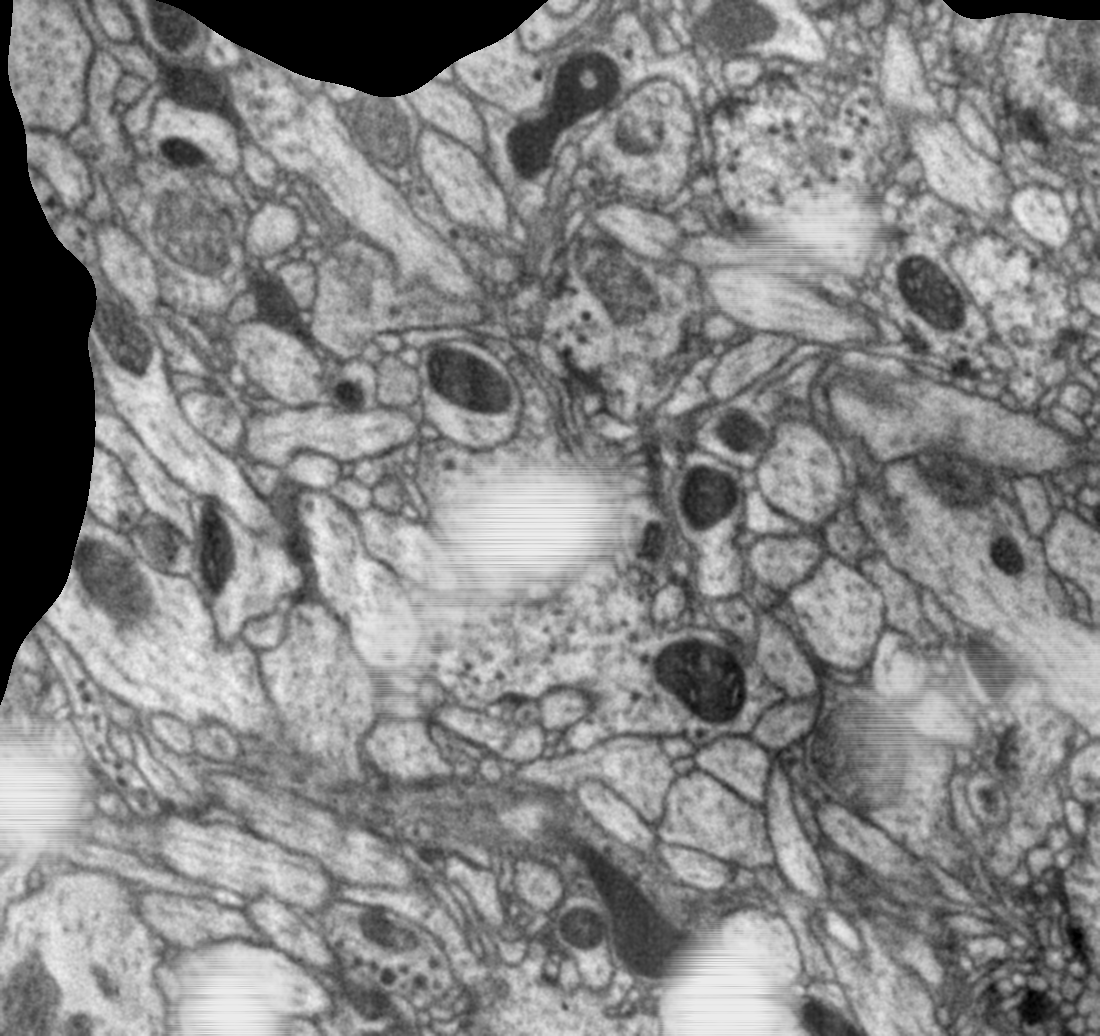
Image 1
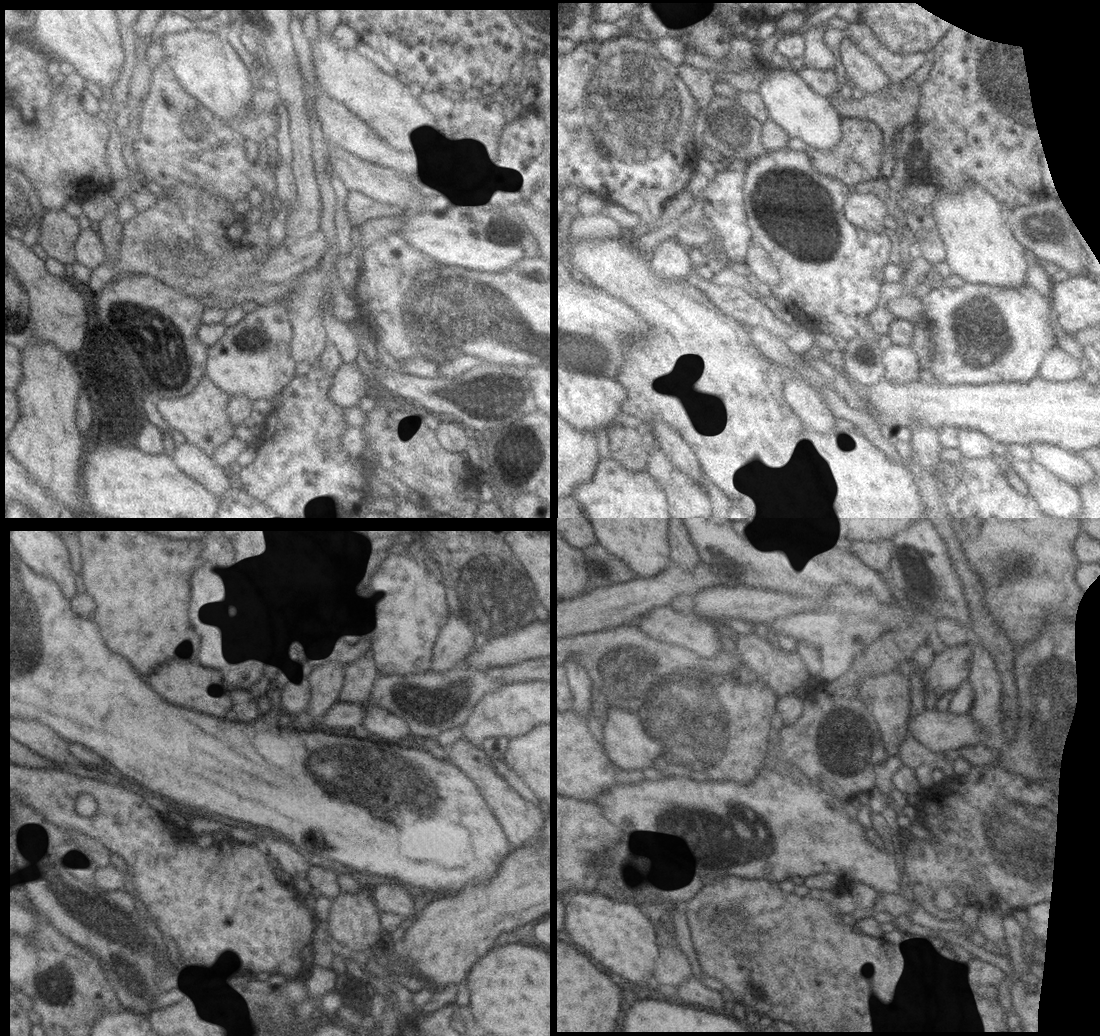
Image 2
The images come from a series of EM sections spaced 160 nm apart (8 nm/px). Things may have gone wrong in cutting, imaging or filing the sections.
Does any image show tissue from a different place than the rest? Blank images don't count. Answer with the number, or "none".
none

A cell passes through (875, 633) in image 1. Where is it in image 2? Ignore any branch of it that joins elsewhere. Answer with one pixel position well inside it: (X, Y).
(628, 512)

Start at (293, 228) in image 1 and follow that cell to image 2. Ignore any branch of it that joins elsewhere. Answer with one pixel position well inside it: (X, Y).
(61, 230)

